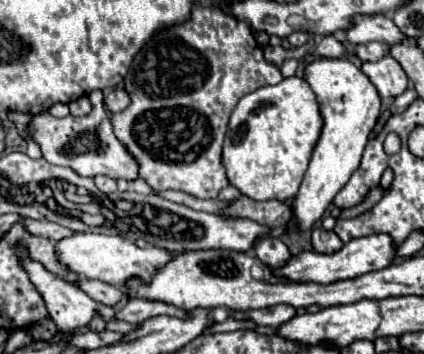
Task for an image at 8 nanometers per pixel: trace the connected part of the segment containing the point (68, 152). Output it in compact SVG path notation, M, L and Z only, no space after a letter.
M93 91L91 101L93 101L93 111L85 117L67 115L63 119L57 119L49 111L33 115L29 125L27 125L29 137L41 147L43 157L51 165L71 167L81 177L105 175L105 177L111 177L111 179L125 179L125 181L139 179L139 161L115 137L109 113L103 105L101 91Z

